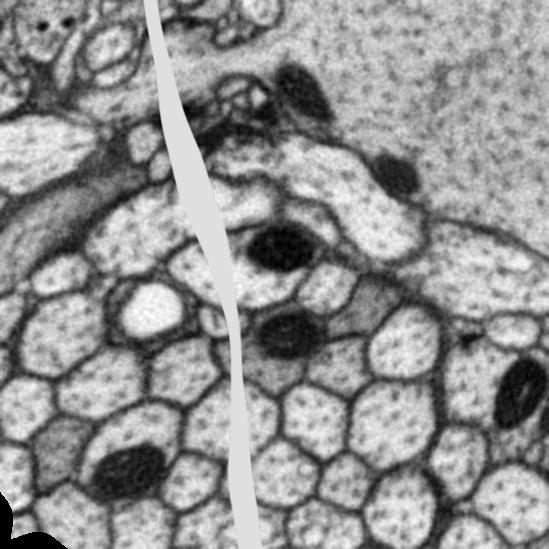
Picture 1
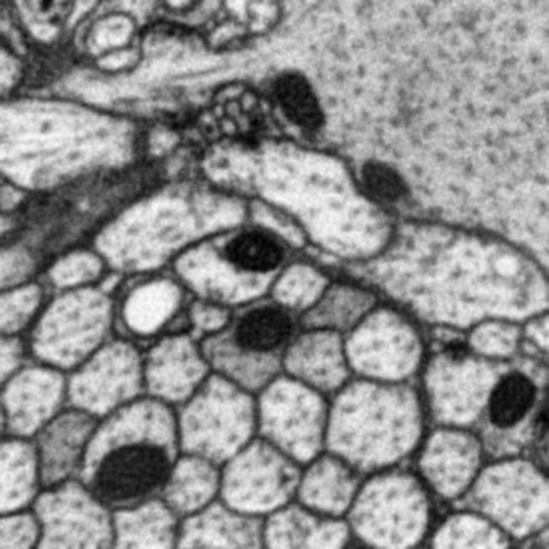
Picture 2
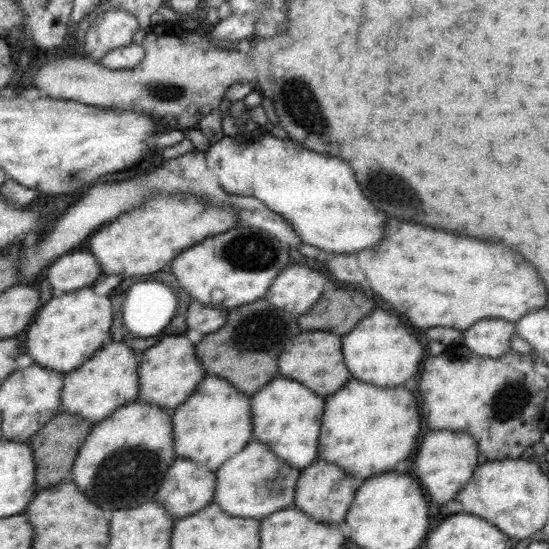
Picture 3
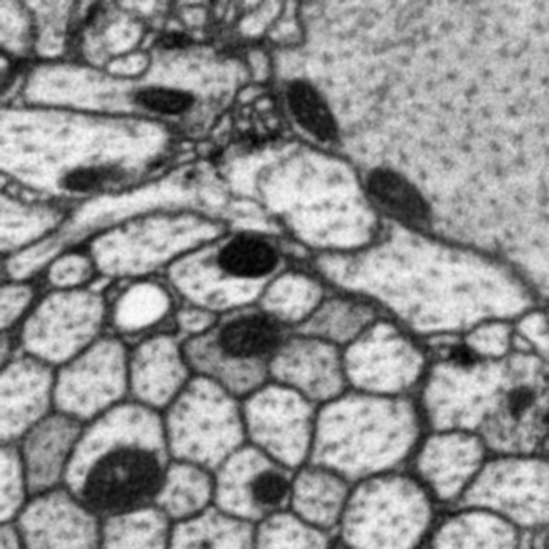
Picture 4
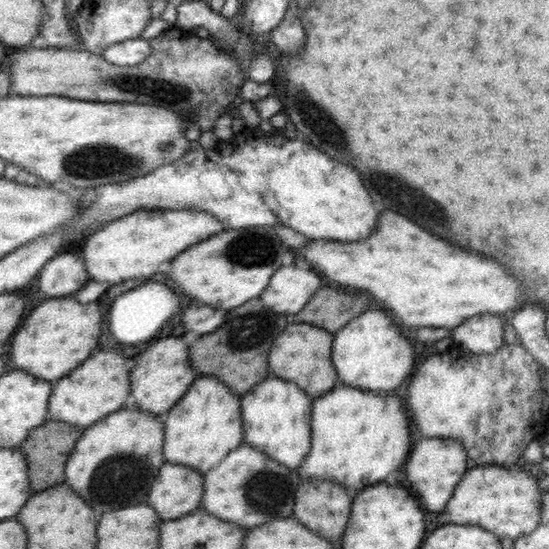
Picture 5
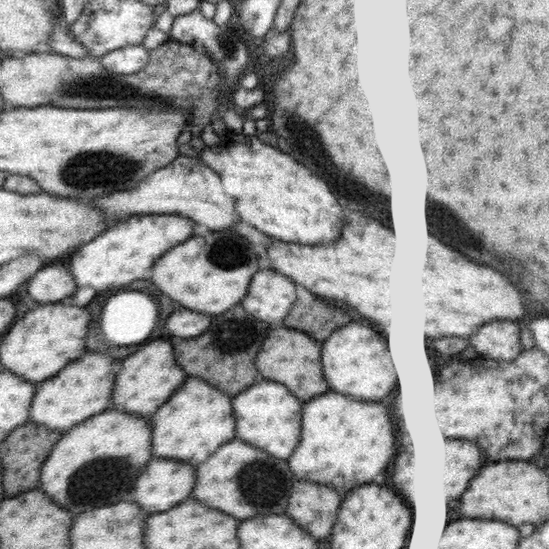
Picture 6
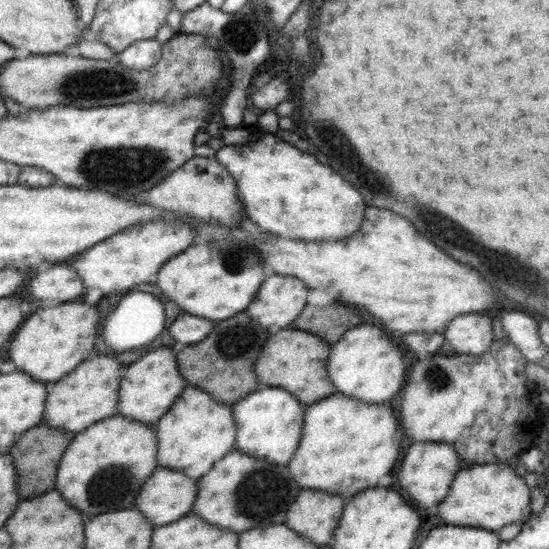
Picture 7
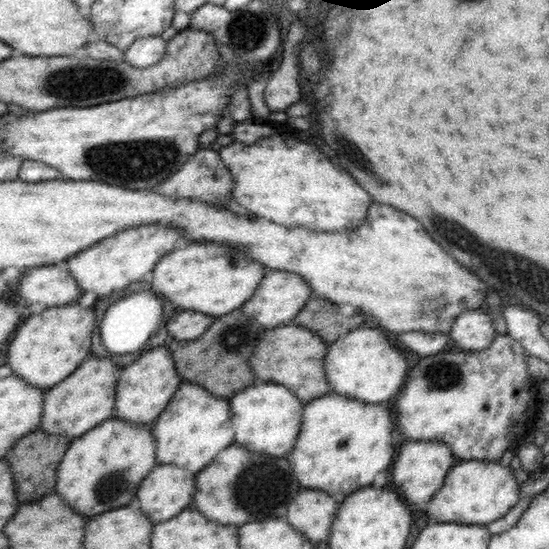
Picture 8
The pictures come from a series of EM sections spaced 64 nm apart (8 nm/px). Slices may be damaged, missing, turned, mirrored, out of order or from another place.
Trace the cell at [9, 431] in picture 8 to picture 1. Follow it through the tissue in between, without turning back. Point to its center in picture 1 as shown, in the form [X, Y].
[23, 405]

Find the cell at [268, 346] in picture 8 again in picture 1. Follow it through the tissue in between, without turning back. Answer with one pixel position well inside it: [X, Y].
[339, 367]

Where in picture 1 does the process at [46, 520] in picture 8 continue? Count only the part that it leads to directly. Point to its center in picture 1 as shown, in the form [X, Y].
[74, 527]

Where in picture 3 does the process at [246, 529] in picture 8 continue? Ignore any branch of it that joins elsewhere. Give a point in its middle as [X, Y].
[289, 536]

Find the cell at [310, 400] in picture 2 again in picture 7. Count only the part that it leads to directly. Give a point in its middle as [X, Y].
[269, 422]

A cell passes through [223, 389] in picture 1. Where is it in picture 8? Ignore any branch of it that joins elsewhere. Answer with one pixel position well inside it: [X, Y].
[195, 427]

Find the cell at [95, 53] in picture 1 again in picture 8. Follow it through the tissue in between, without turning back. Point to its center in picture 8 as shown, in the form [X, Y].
[130, 9]

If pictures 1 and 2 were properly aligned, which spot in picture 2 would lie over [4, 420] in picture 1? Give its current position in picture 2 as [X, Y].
[16, 411]

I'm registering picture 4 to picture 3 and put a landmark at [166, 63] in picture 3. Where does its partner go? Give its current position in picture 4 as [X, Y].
[168, 72]

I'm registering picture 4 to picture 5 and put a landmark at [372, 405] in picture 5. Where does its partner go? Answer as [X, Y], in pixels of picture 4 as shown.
[376, 410]

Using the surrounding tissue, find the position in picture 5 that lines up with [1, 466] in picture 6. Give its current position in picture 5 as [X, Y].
[22, 464]

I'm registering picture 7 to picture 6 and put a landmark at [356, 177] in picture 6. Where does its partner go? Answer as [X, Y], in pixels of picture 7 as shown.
[382, 175]

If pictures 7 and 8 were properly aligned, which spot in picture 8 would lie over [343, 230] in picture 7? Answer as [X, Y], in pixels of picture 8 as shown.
[352, 226]

